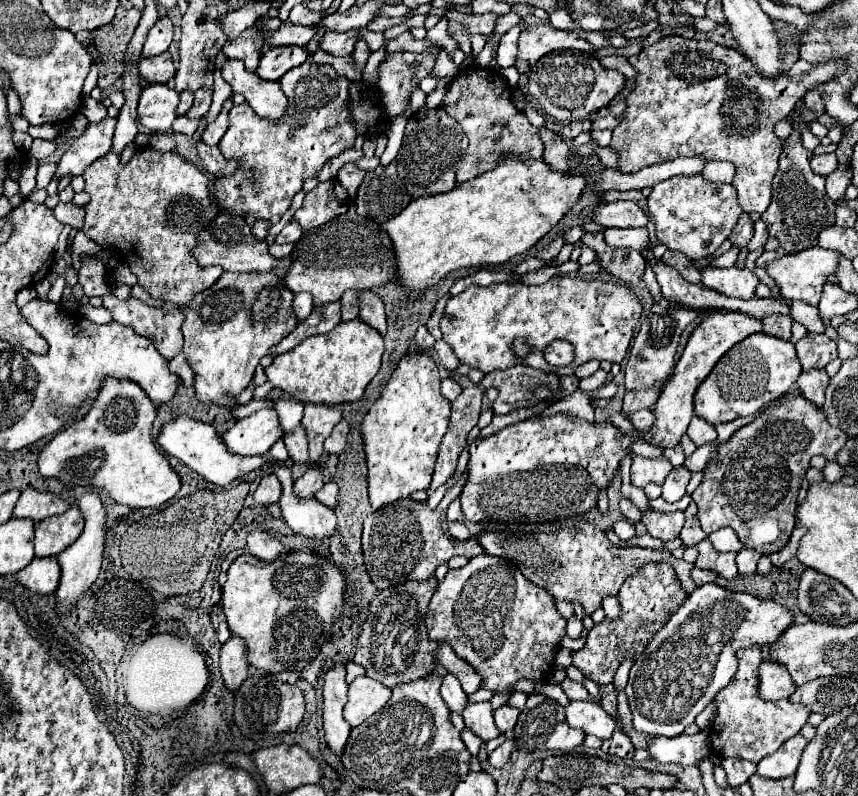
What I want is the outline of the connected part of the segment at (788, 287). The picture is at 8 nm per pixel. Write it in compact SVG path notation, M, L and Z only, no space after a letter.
M814 246L814 248L808 248L808 250L800 252L800 254L776 258L766 270L776 280L776 284L780 286L780 292L782 292L784 298L802 300L802 302L808 302L808 304L816 306L818 300L820 300L822 286L828 282L828 276L836 274L838 260L840 260L840 252L824 250L820 246Z

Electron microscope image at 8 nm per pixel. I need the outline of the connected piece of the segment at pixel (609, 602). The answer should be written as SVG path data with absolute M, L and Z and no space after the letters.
M606 598L602 602L602 610L606 612L606 618L620 620L620 602L618 602L618 598Z

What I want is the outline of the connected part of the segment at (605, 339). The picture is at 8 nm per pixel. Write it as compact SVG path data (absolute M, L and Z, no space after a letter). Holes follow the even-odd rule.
M554 276L540 286L470 286L448 300L440 330L444 334L444 342L450 344L458 360L482 370L484 374L526 364L530 368L562 376L574 374L574 370L588 360L622 362L640 314L642 306L636 294L624 284L582 280L580 276ZM516 338L526 340L530 346L530 352L524 358L518 358L512 350L512 342ZM554 340L568 340L576 348L576 358L568 364L568 368L550 366L544 360L544 350Z

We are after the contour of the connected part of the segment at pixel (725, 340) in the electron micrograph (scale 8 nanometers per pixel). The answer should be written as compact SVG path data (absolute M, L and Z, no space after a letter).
M712 312L708 318L704 318L698 328L692 332L680 360L674 366L672 376L666 380L652 412L654 412L654 428L650 428L650 444L660 448L678 446L680 438L686 434L686 428L690 424L690 418L694 416L692 410L692 396L696 388L704 382L704 378L712 372L714 364L728 352L734 344L748 338L750 334L756 334L762 330L762 322L756 318L750 318L742 312Z

